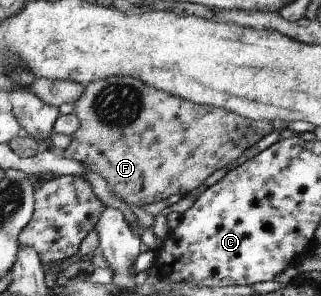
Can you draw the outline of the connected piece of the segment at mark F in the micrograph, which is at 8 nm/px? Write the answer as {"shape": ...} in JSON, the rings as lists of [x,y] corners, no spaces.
{"shape":[[[110,76],[89,82],[82,96],[74,102],[73,112],[79,125],[71,134],[71,143],[61,151],[61,155],[84,164],[88,172],[96,172],[100,178],[104,178],[113,196],[137,207],[160,202],[172,194],[186,195],[203,184],[212,172],[237,160],[244,150],[274,131],[273,124],[266,120],[250,120],[224,108],[194,104],[142,84],[132,76]]]}

